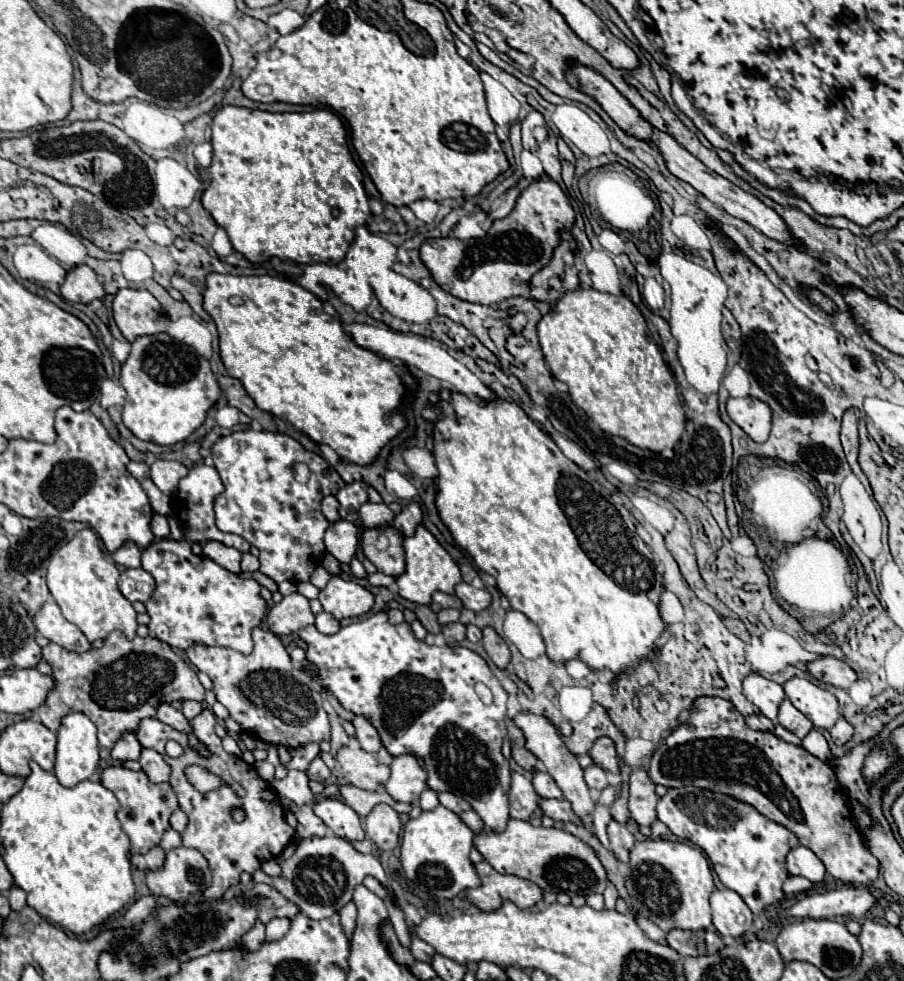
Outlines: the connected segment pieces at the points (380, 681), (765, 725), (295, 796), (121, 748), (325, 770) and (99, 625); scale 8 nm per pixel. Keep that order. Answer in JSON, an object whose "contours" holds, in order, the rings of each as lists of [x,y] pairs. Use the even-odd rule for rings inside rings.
{"contours":[[[[385,611],[341,627],[335,635],[323,635],[315,629],[315,625],[303,627],[297,635],[307,643],[307,659],[317,667],[315,679],[325,689],[331,689],[345,709],[355,715],[365,715],[375,725],[383,747],[387,747],[393,757],[403,753],[415,755],[423,763],[429,775],[427,785],[431,785],[433,791],[449,791],[469,801],[489,831],[501,833],[505,829],[509,821],[507,793],[511,783],[509,763],[501,755],[501,743],[507,735],[507,691],[501,687],[481,655],[457,645],[437,647],[417,641],[407,623],[391,625]],[[475,683],[485,683],[491,689],[495,699],[489,707],[485,707],[477,697]]],[[[751,715],[751,717],[745,717],[747,719],[747,725],[753,727],[753,730],[757,731],[774,731],[775,725],[771,723],[770,719],[765,719],[763,715]]],[[[291,769],[287,773],[285,779],[281,781],[273,781],[273,789],[279,797],[287,797],[291,801],[295,801],[297,805],[305,805],[305,803],[315,803],[315,797],[307,785],[307,775],[303,771],[295,771]]],[[[125,731],[111,749],[111,757],[117,761],[139,759],[139,753],[141,753],[141,743],[133,731]]],[[[315,757],[313,763],[311,763],[309,769],[307,769],[307,775],[313,777],[313,779],[317,779],[317,781],[325,781],[325,779],[331,775],[331,771],[329,771],[329,767],[321,761],[321,757]]],[[[93,529],[79,531],[67,545],[63,545],[49,563],[47,587],[59,605],[67,621],[75,623],[89,641],[105,639],[113,629],[123,631],[129,639],[137,631],[137,613],[129,599],[119,591],[119,569],[109,563],[99,547],[99,539]]]]}

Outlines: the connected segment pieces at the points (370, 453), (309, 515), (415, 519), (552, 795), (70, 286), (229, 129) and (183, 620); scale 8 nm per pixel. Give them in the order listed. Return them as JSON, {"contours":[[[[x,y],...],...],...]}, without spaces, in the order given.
{"contours":[[[[209,273],[207,281],[205,281],[205,291],[203,291],[203,309],[213,317],[217,331],[219,331],[219,357],[225,365],[225,371],[229,377],[235,377],[243,383],[245,391],[249,393],[249,397],[255,401],[255,405],[263,411],[269,411],[277,417],[285,417],[289,423],[293,423],[299,431],[303,431],[305,435],[309,435],[313,441],[317,443],[325,443],[329,445],[333,451],[339,453],[341,459],[349,461],[349,463],[357,463],[357,465],[369,465],[381,451],[383,445],[389,443],[391,437],[395,437],[403,427],[397,427],[397,421],[393,423],[393,413],[397,411],[401,397],[403,397],[403,383],[399,377],[397,367],[393,367],[391,361],[379,357],[377,353],[363,349],[359,345],[355,345],[349,335],[345,335],[345,331],[341,329],[341,323],[331,317],[329,313],[323,311],[323,303],[307,289],[285,281],[281,277],[271,277],[271,275],[261,275],[261,277],[241,277],[241,275],[221,275],[221,273]]],[[[235,431],[227,437],[219,437],[211,449],[215,469],[221,475],[225,491],[215,499],[215,515],[217,527],[225,533],[235,533],[247,539],[251,545],[259,549],[261,573],[271,577],[273,581],[307,581],[311,571],[321,565],[325,545],[323,535],[329,527],[329,521],[321,513],[319,505],[325,495],[335,495],[339,487],[343,487],[341,475],[317,453],[307,451],[299,441],[285,433],[269,433],[269,431]]],[[[409,503],[409,505],[405,505],[403,509],[401,509],[401,513],[397,513],[395,515],[395,519],[393,519],[393,527],[395,529],[399,529],[405,537],[409,537],[409,535],[413,535],[413,531],[415,531],[415,527],[421,523],[421,509],[419,509],[419,505],[417,503]]],[[[535,773],[533,775],[533,787],[537,791],[539,797],[545,797],[545,799],[561,799],[563,793],[561,789],[557,787],[557,783],[553,781],[553,777],[549,773]]],[[[77,265],[71,271],[67,271],[65,281],[61,283],[61,295],[67,301],[89,303],[93,299],[103,299],[105,291],[91,267]]],[[[225,105],[215,113],[211,129],[213,129],[213,135],[211,135],[213,156],[211,165],[207,169],[211,183],[203,191],[201,201],[203,201],[203,207],[213,215],[217,225],[227,231],[227,235],[233,243],[233,249],[239,251],[243,257],[247,257],[253,263],[261,263],[261,261],[267,261],[271,257],[279,257],[279,259],[289,259],[289,261],[295,261],[295,263],[337,265],[345,257],[345,253],[347,253],[347,249],[349,249],[349,245],[355,237],[355,229],[371,217],[369,199],[367,199],[367,193],[365,193],[365,187],[363,187],[363,173],[355,165],[351,151],[347,147],[347,129],[345,129],[341,117],[335,115],[333,111],[327,111],[327,109],[317,109],[317,111],[311,111],[311,113],[267,113],[267,111],[257,111],[257,109],[249,111],[245,107]]],[[[157,539],[143,549],[143,569],[155,579],[155,591],[145,603],[151,617],[149,637],[165,641],[173,649],[191,645],[221,645],[249,655],[251,631],[261,627],[267,615],[267,601],[261,597],[261,585],[243,579],[217,565],[213,559],[193,555],[187,541]]]]}

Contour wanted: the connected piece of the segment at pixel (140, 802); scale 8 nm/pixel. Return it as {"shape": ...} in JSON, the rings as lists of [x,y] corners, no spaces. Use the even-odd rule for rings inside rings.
{"shape":[[[111,765],[111,767],[103,769],[101,783],[109,791],[113,791],[113,795],[121,803],[117,819],[121,821],[123,831],[131,839],[131,853],[145,855],[149,849],[157,847],[163,833],[167,829],[171,829],[169,817],[173,815],[173,811],[179,809],[177,793],[173,791],[171,783],[151,783],[149,777],[145,775],[145,771],[131,771],[123,765]]]}

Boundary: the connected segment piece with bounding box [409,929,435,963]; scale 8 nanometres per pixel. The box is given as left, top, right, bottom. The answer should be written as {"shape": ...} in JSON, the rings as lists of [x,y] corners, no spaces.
{"shape":[[[409,929],[409,935],[411,935],[411,953],[413,953],[413,957],[417,959],[417,961],[425,961],[425,963],[431,963],[431,959],[433,959],[433,947],[429,947],[429,943],[425,943],[423,939],[419,939],[419,935],[413,931],[413,929]]]}

